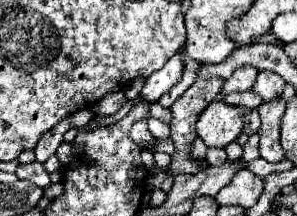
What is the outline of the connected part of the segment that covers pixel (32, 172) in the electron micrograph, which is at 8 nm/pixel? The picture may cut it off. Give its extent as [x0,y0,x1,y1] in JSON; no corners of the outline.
[17,161,51,189]

